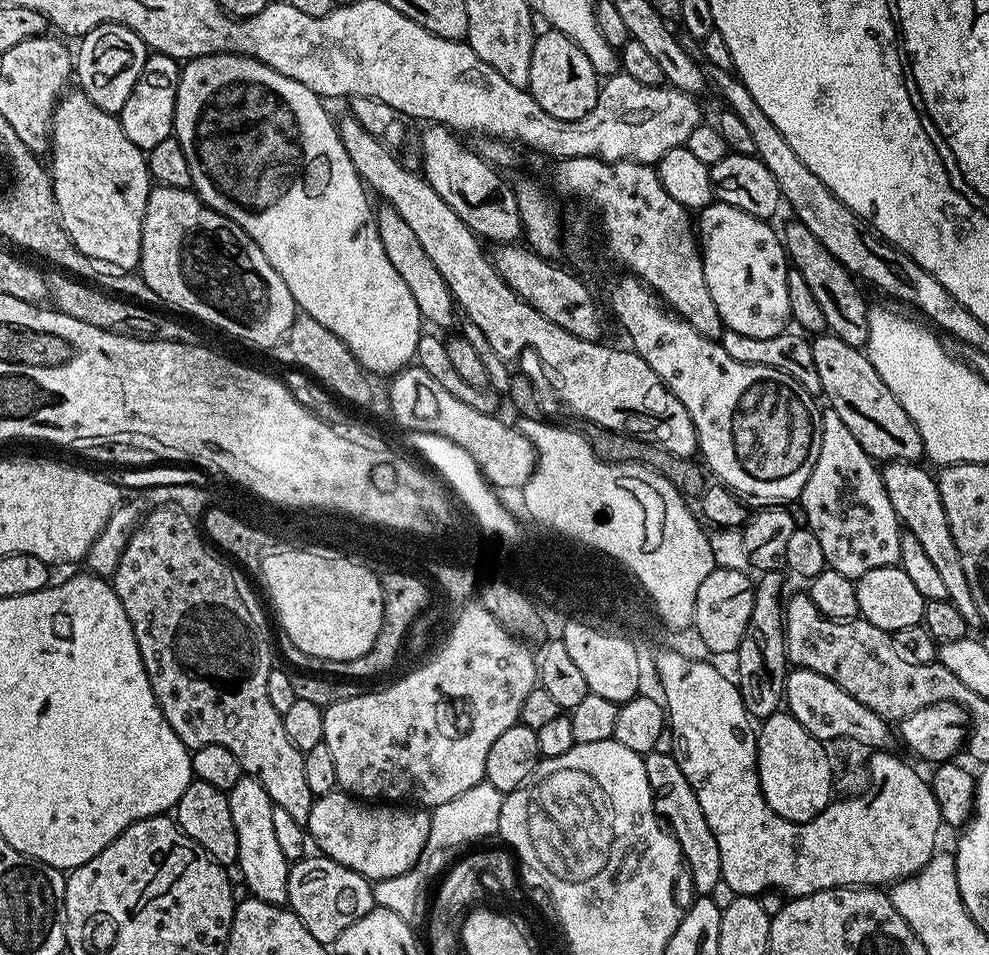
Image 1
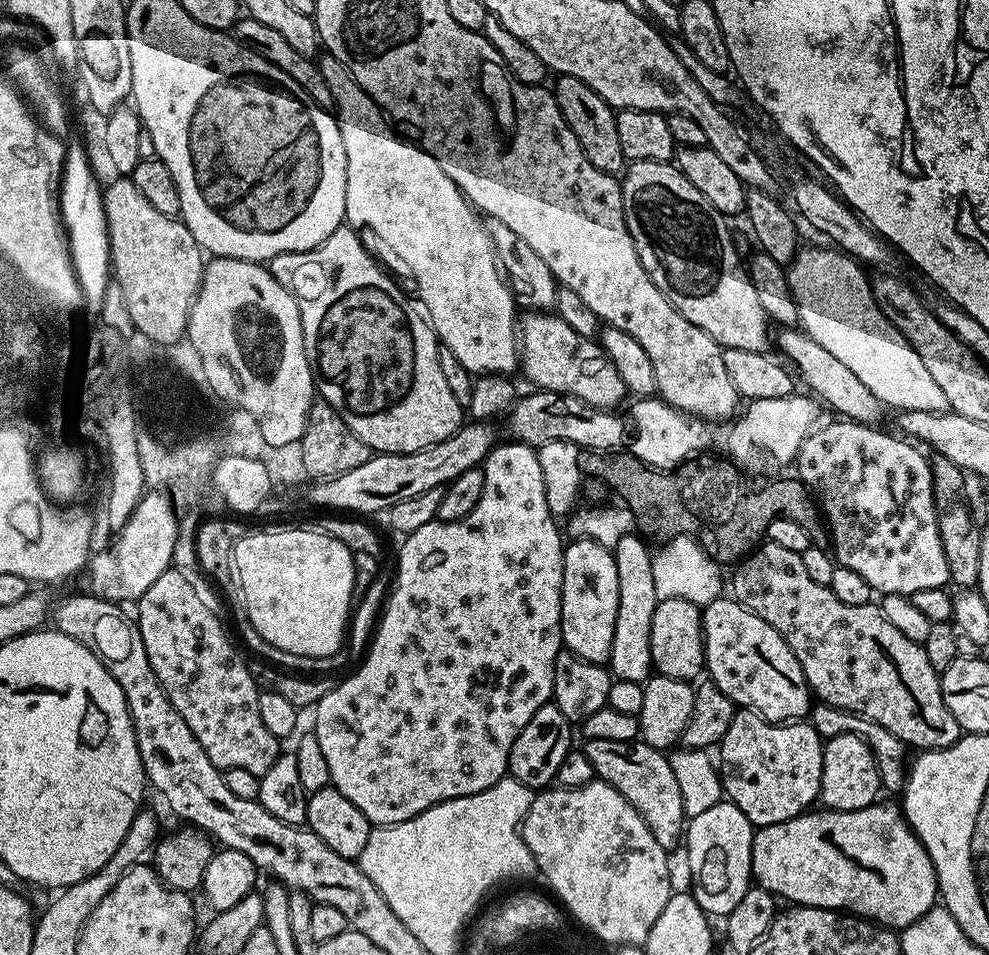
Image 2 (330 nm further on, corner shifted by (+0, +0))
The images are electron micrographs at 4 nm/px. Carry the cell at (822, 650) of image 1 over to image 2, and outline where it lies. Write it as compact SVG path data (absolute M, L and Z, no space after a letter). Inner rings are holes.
M761 543L731 572L731 599L758 614L758 618L782 634L786 646L794 650L794 658L798 658L798 666L802 666L802 674L817 701L852 712L870 722L878 722L878 726L886 726L894 738L902 738L902 742L912 750L948 748L960 739L960 723L950 710L946 710L940 689L940 673L930 666L924 646L910 642L910 638L903 636L895 626L890 626L875 603L846 606L846 602L838 602L828 585L810 582L799 552L786 550L777 544Z

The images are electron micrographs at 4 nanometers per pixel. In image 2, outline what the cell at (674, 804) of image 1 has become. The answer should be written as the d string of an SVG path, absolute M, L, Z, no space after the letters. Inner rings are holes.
M584 740L582 750L586 754L586 758L590 758L590 766L594 766L597 777L606 781L610 786L614 786L614 790L618 790L622 794L622 798L626 798L626 802L630 802L630 806L634 806L634 810L638 810L642 822L646 822L650 834L654 834L654 839L658 841L658 846L662 846L665 850L673 850L672 848L678 847L679 844L681 847L682 837L686 832L681 788L678 786L677 779L674 778L667 755L661 749L651 748L648 744L636 740L630 742Z

